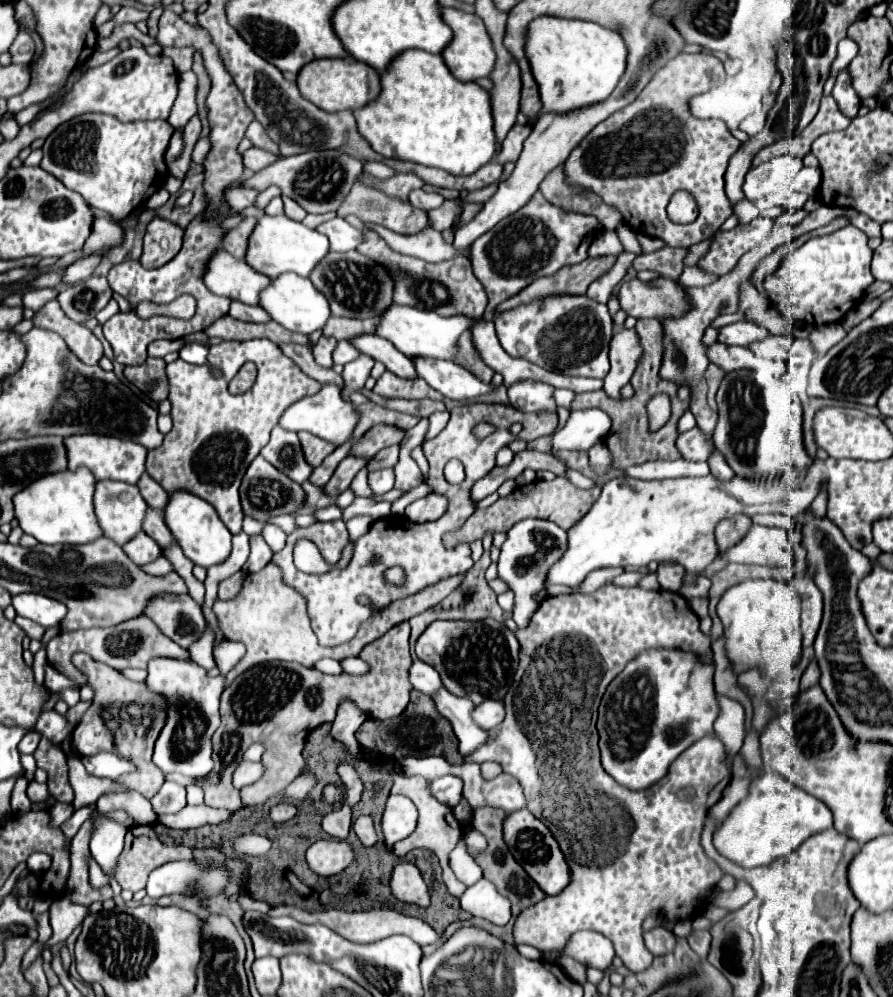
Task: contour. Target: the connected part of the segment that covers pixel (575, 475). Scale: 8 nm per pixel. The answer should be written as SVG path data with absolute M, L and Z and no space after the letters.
M570 468L567 469L567 477L568 479L572 480L573 484L578 488L590 489L595 486L594 480Z

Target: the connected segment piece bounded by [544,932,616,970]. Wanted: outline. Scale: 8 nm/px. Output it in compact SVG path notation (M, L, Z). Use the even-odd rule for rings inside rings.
M578 932L568 940L562 952L546 954L546 960L558 960L560 956L572 956L584 966L594 966L598 970L608 970L616 952L612 942L600 932Z

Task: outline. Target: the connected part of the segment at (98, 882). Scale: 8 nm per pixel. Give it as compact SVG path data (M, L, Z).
M88 856L88 870L90 870L90 882L92 886L106 886L108 884L108 878L104 876L104 872L100 870L100 866L96 864L96 860L92 856Z

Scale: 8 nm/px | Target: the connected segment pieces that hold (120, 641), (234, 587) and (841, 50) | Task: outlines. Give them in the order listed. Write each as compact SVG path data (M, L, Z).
M140 616L136 620L128 620L122 622L118 626L110 626L110 628L88 628L88 630L74 630L74 632L66 632L60 636L54 636L48 642L48 662L56 664L56 668L66 674L68 678L76 680L80 686L86 684L84 674L78 672L72 662L70 656L74 652L86 652L90 654L94 660L104 662L116 670L124 670L124 668L146 668L148 662L152 658L174 658L174 660L190 660L190 652L180 648L176 642L172 642L168 636L164 636L160 632L160 628L146 616Z
M240 570L240 572L236 572L234 576L230 576L228 580L220 582L220 588L218 588L220 596L238 596L238 594L240 594L240 590L242 590L244 576L246 576L246 574Z
M844 38L840 44L838 44L838 56L836 56L836 64L832 66L832 76L828 78L828 84L823 88L823 95L830 95L832 92L832 84L836 80L836 72L844 66L848 66L852 62L852 58L858 54L858 44L852 40L852 38Z

